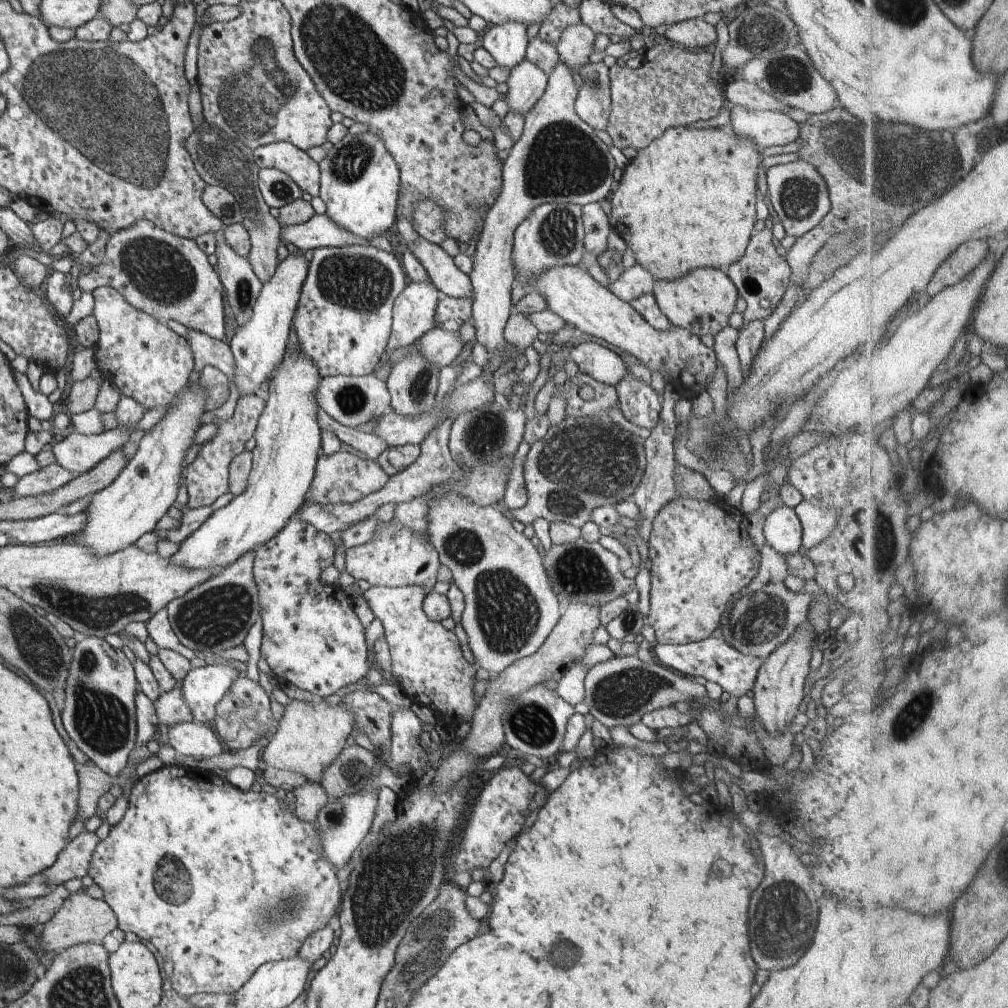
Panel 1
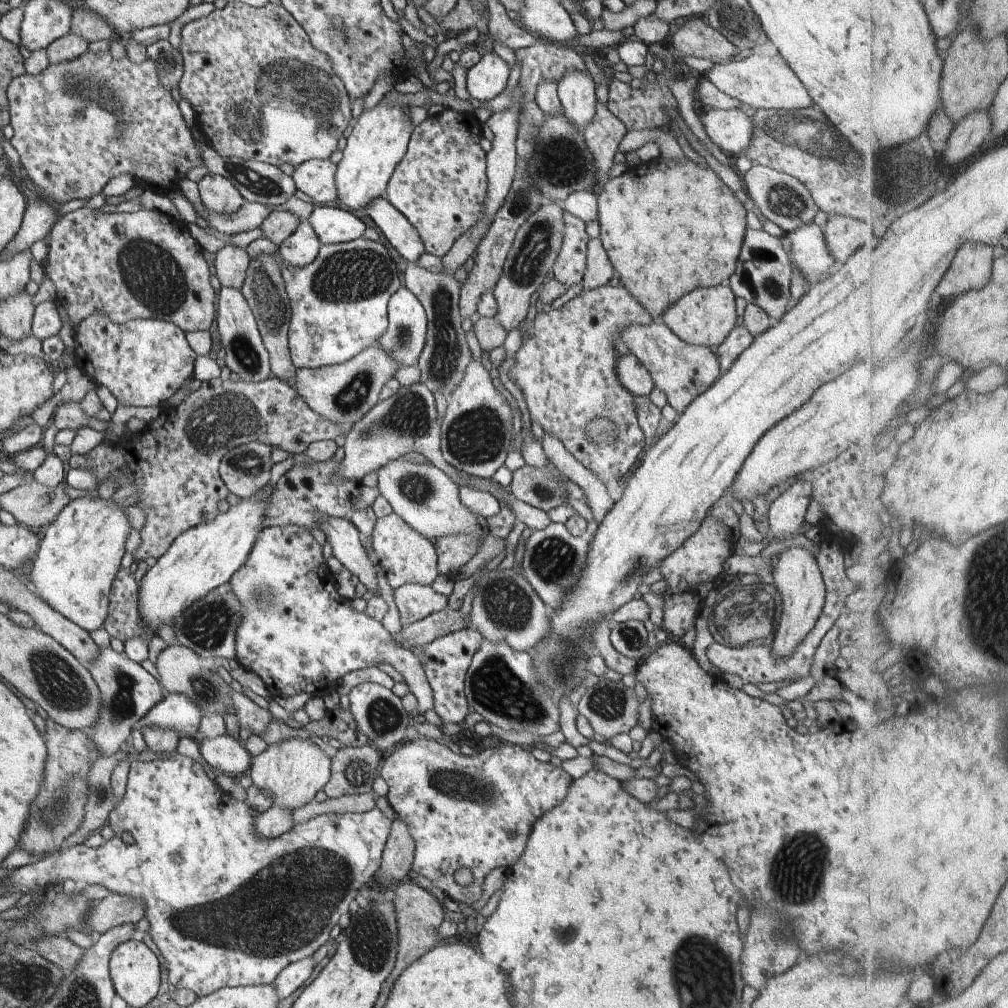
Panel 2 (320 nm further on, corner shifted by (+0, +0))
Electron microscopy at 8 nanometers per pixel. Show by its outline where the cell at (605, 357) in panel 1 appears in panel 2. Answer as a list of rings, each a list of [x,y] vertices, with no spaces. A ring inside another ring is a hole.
[[[632,354],[619,357],[617,360],[617,375],[620,382],[634,397],[648,397],[654,388],[650,373]]]

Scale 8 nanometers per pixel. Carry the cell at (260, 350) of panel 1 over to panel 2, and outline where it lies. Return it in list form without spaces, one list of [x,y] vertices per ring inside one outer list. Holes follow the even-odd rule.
[[[308,220],[298,223],[296,230],[279,246],[278,254],[282,264],[303,267],[317,257],[321,245]]]

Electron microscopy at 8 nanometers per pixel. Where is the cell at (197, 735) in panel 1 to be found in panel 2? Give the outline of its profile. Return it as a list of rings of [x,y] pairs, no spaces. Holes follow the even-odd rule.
[[[228,734],[204,739],[198,743],[198,746],[202,758],[220,773],[232,774],[232,776],[245,773],[253,761],[253,756],[244,743]]]

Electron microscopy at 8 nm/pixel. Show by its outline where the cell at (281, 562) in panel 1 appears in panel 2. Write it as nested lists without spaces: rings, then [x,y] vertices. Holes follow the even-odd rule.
[[[303,526],[264,527],[258,533],[246,562],[229,580],[243,612],[236,632],[235,659],[246,670],[260,676],[273,695],[282,696],[308,693],[324,697],[337,690],[337,684],[345,674],[390,664],[402,675],[409,692],[416,696],[418,710],[424,715],[426,710],[433,708],[433,692],[423,664],[410,649],[398,646],[380,621],[350,607],[350,600],[338,593],[335,576],[327,567],[322,547]]]

